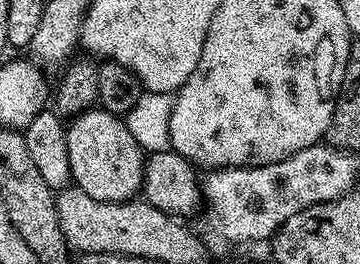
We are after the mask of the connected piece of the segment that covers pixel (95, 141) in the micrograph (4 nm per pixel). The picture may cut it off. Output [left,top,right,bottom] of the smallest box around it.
[66,107,145,203]

